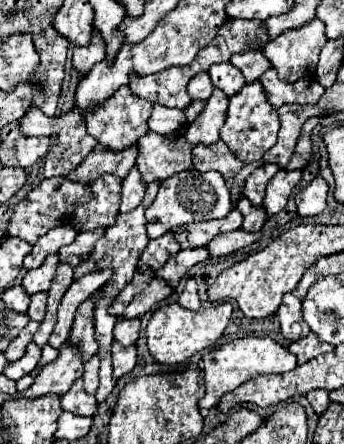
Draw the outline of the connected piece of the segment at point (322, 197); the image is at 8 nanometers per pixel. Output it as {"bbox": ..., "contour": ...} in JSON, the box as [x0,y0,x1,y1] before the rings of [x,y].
{"bbox":[296,177,328,217],"contour":[[[316,177],[308,187],[304,187],[296,195],[298,215],[312,217],[322,213],[326,209],[326,193],[328,193],[328,183],[322,177]]]}

